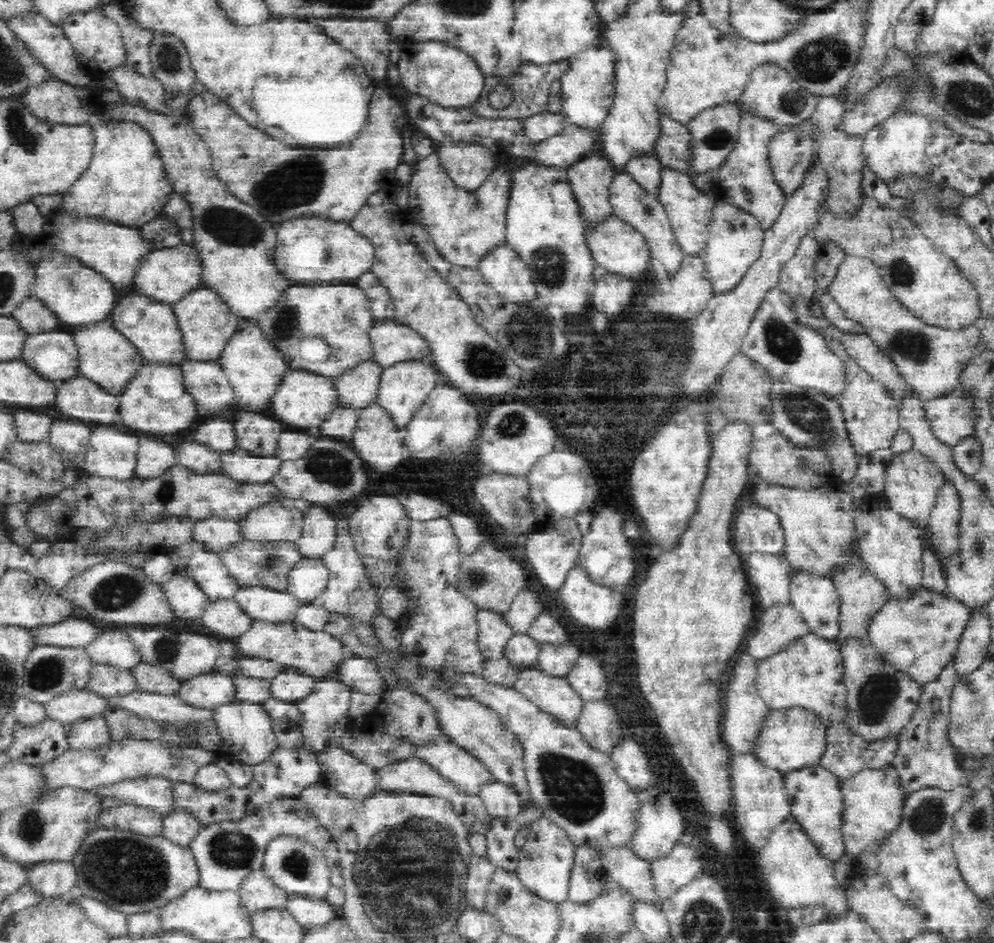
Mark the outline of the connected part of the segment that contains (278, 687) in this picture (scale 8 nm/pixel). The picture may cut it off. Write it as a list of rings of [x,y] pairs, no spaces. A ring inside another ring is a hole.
[[[282,672],[277,674],[278,678],[270,679],[270,696],[279,701],[294,703],[298,699],[304,698],[313,687],[316,678],[306,676],[302,673]]]

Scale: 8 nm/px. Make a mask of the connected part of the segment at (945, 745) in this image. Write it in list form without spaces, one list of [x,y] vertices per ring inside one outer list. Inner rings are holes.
[[[955,653],[951,654],[949,661],[934,680],[919,683],[920,694],[912,716],[895,738],[897,745],[888,765],[891,765],[897,773],[899,788],[906,793],[924,785],[938,785],[938,787],[949,789],[963,781],[968,783],[967,770],[973,765],[973,762],[959,764],[946,734],[951,690],[959,677],[954,666]]]

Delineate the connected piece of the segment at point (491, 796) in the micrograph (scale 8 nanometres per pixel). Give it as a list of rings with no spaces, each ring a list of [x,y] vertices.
[[[496,780],[481,786],[477,794],[491,817],[512,818],[521,808],[518,791]]]

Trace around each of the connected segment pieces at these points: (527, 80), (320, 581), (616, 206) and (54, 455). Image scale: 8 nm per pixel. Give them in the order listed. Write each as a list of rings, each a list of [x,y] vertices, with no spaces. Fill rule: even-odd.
[[[567,59],[552,61],[548,64],[538,65],[532,63],[518,63],[507,75],[504,73],[490,74],[483,73],[483,87],[476,100],[469,106],[471,111],[483,118],[490,120],[498,117],[523,119],[534,113],[543,113],[548,109],[548,98],[550,96],[550,86],[566,70]],[[496,85],[508,85],[513,92],[511,104],[504,109],[495,109],[488,101],[490,90]]]
[[[300,557],[287,570],[285,591],[301,603],[315,603],[326,588],[328,577],[328,569],[321,557]]]
[[[618,168],[612,173],[607,191],[607,199],[611,204],[613,213],[627,223],[632,224],[642,234],[650,258],[656,258],[668,271],[675,271],[681,263],[682,257],[686,254],[683,254],[675,243],[672,227],[663,204],[660,204],[648,189],[638,184],[627,172]]]
[[[21,442],[9,444],[2,458],[22,469],[34,471],[42,477],[57,477],[63,469],[61,456],[48,442]]]

